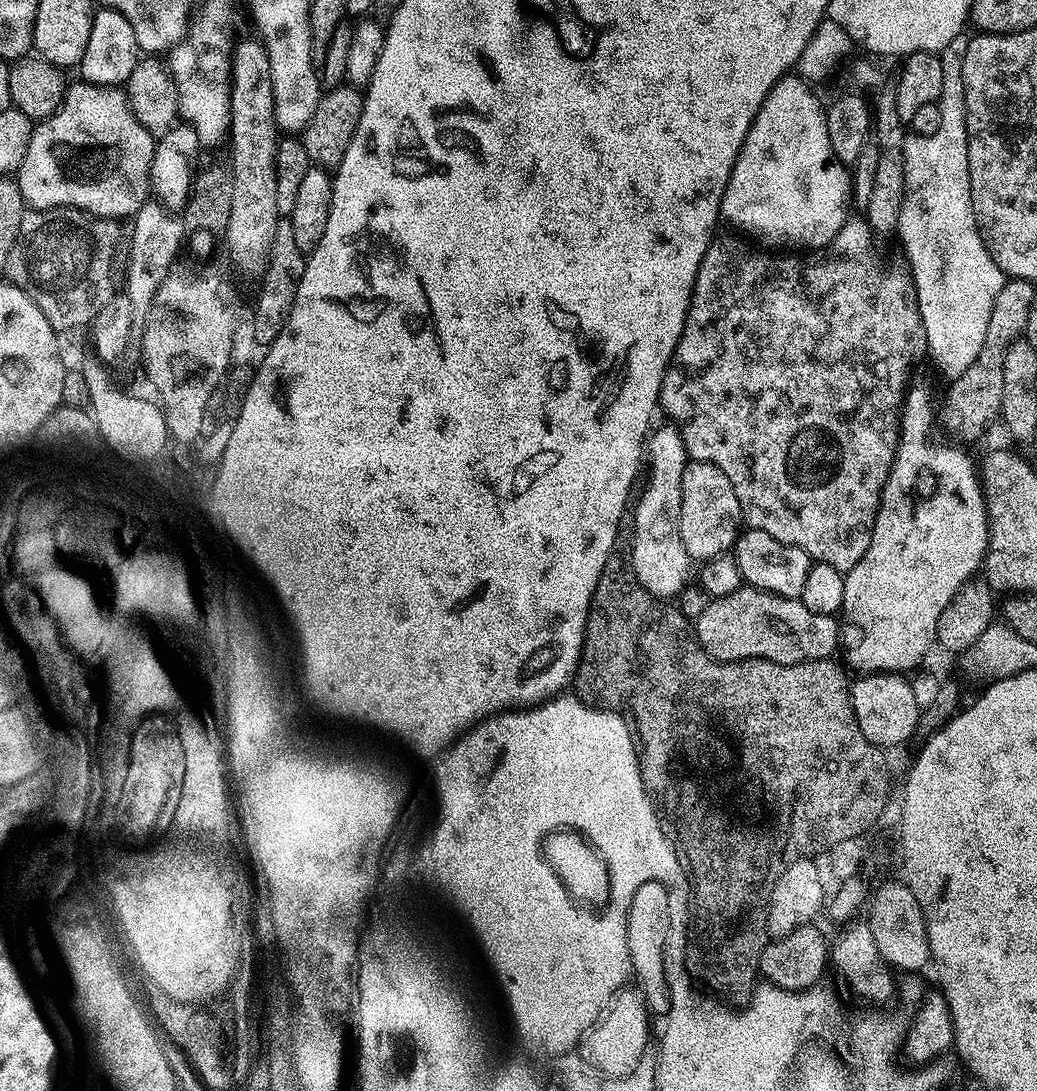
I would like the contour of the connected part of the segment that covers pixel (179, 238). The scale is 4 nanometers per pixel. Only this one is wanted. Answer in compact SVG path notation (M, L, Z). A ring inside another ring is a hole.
M146 202L136 213L132 224L132 245L128 248L128 292L126 299L133 310L148 310L158 294L168 272L177 263L176 255L186 240L186 229L175 215L161 208L159 203Z

